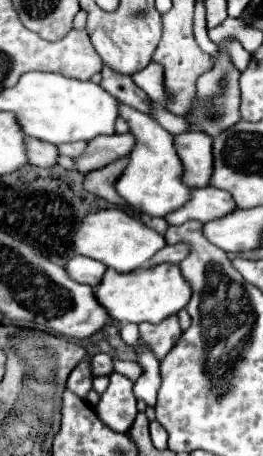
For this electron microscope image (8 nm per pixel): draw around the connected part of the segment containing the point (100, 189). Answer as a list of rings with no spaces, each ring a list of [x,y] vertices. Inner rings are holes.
[[[120,157],[114,163],[88,173],[86,181],[84,181],[84,189],[106,199],[106,201],[110,201],[110,203],[126,207],[126,203],[120,199],[120,195],[116,195],[116,189],[114,189],[114,183],[120,177],[120,173],[124,171],[126,163],[128,163],[128,157]]]

